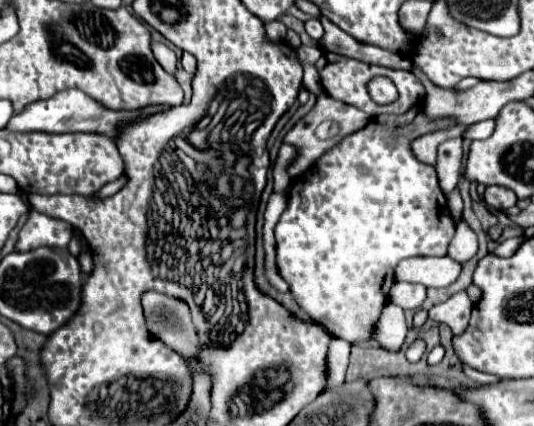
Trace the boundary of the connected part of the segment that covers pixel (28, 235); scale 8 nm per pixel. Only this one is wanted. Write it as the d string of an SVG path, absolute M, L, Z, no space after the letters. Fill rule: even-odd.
M29 211L29 219L23 225L21 233L19 233L19 241L17 241L17 251L31 251L37 247L67 247L71 239L71 225L61 221L61 219L53 219L49 215L37 213L37 211Z

